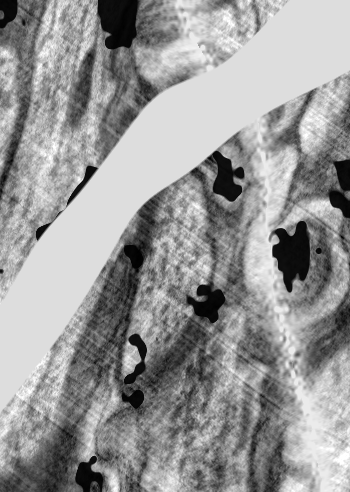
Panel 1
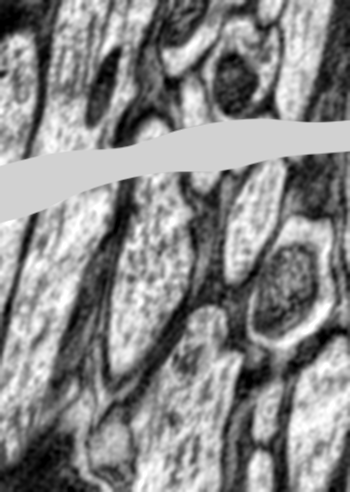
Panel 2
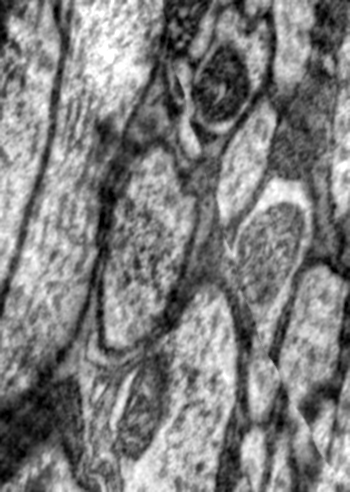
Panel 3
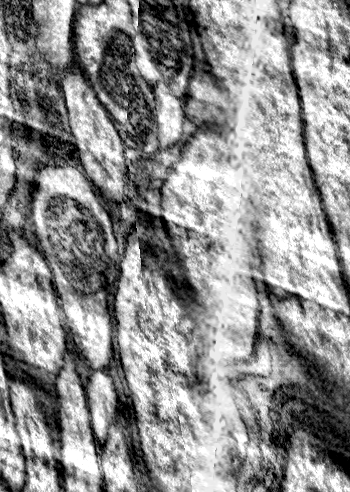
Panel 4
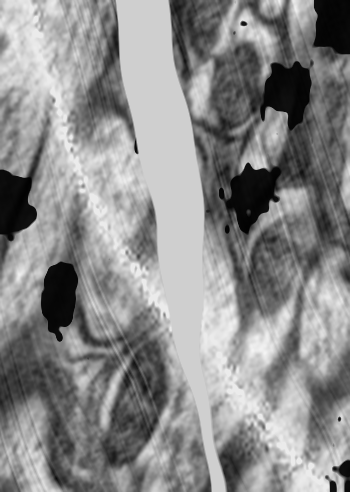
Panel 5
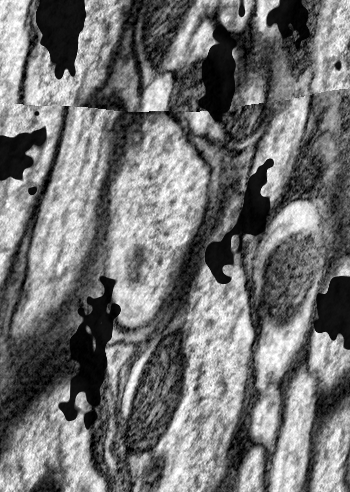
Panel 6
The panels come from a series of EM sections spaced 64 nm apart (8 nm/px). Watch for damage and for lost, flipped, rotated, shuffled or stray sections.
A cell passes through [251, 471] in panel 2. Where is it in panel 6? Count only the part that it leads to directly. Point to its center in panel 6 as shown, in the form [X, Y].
[265, 418]

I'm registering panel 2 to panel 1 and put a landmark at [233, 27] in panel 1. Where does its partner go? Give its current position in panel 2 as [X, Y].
[255, 41]

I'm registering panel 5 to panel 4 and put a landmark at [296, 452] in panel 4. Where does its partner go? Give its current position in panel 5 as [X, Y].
[34, 436]

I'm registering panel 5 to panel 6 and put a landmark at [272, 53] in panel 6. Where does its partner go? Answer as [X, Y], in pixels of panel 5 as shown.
[305, 39]

